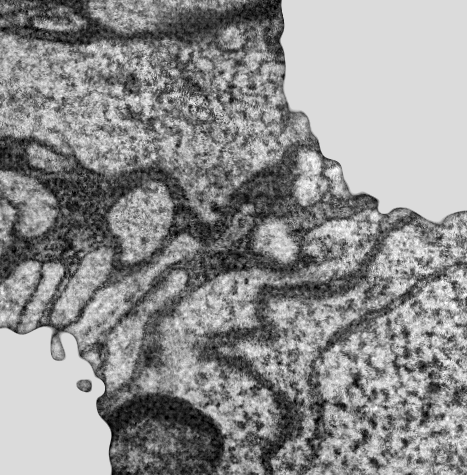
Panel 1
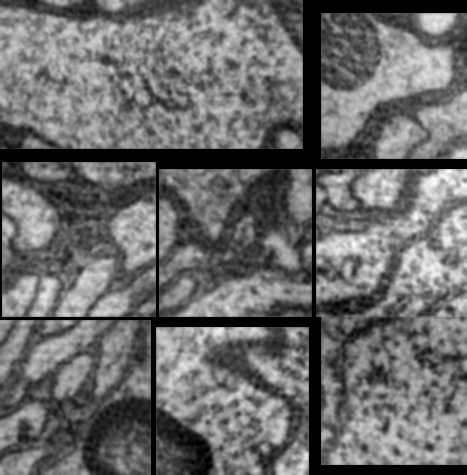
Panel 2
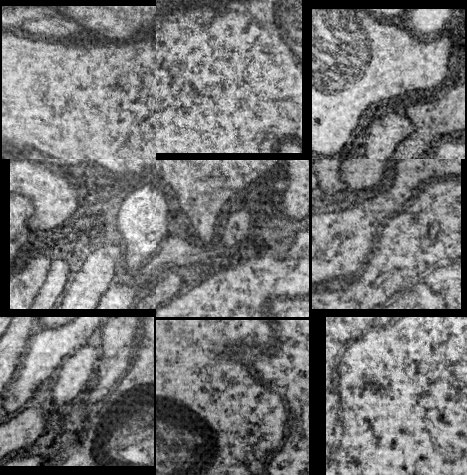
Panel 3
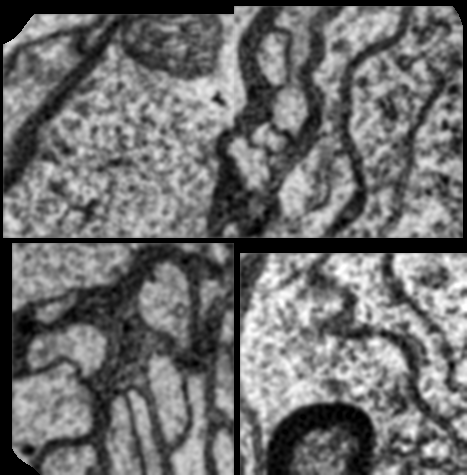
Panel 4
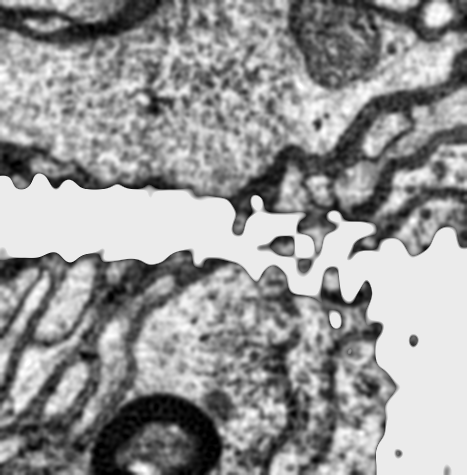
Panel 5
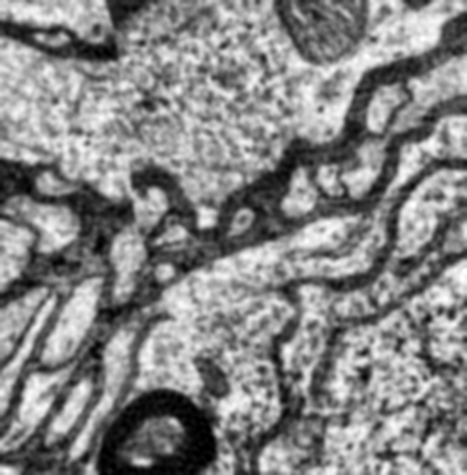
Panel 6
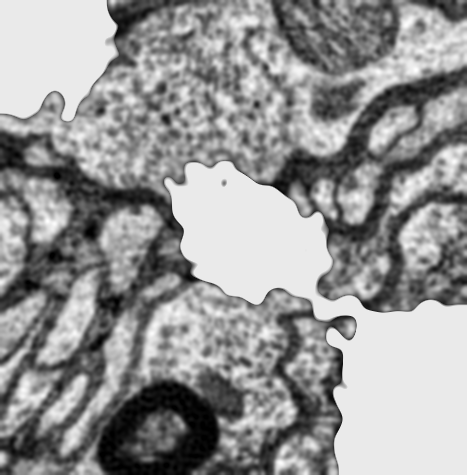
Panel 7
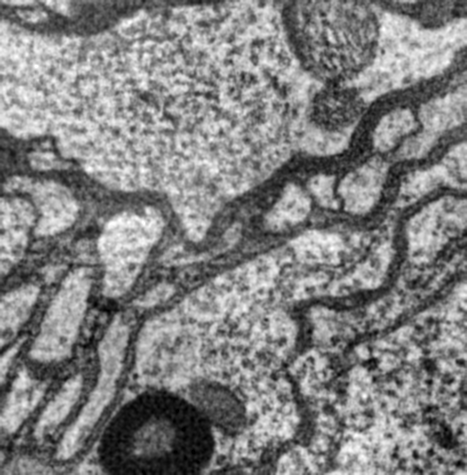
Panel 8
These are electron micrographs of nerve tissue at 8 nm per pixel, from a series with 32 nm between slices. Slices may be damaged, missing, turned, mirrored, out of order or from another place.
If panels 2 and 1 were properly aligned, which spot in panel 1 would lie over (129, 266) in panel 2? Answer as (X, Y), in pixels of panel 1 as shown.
(124, 263)

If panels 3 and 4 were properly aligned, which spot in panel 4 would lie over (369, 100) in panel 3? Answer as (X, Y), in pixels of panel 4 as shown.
(237, 42)

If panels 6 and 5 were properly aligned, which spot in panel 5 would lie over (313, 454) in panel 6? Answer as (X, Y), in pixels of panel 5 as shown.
(324, 454)

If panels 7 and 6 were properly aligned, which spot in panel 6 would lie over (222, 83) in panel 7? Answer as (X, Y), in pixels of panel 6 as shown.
(220, 75)

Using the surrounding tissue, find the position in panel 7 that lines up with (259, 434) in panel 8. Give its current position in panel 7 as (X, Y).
(259, 425)

